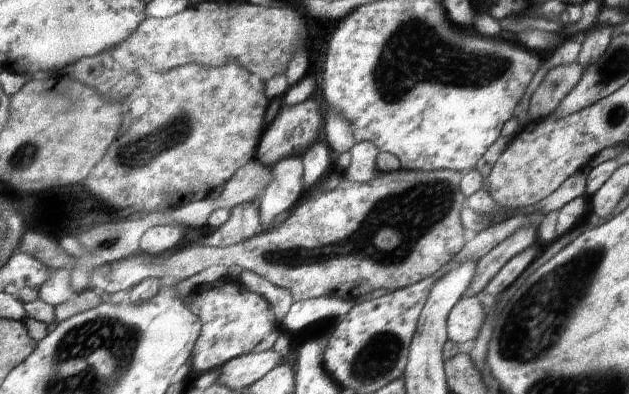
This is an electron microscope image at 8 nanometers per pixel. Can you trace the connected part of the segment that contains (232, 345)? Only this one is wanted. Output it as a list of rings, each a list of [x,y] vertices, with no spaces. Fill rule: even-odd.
[[[221,278],[207,286],[198,286],[187,300],[189,309],[201,320],[201,333],[193,349],[193,374],[222,368],[229,360],[250,354],[255,345],[273,329],[275,315],[269,303],[257,293],[241,287],[237,278]]]

